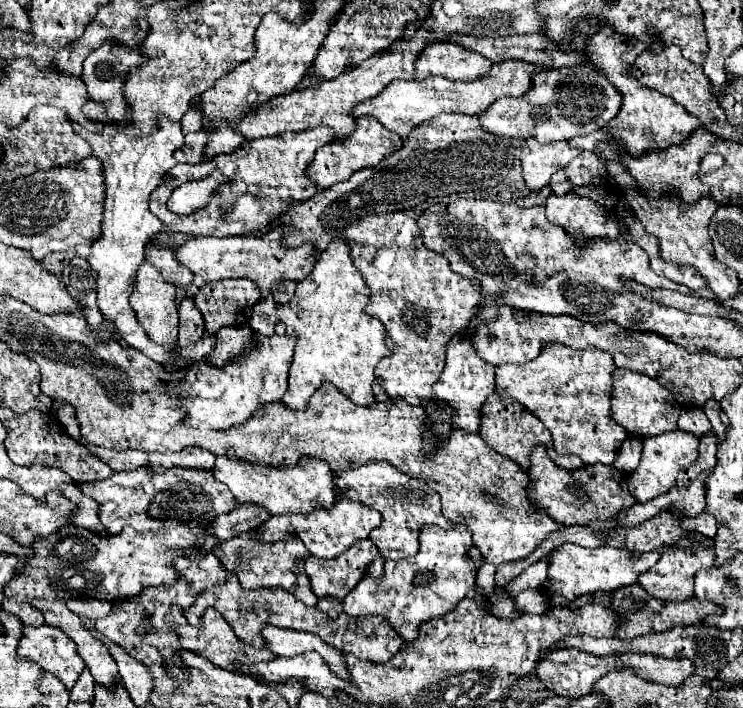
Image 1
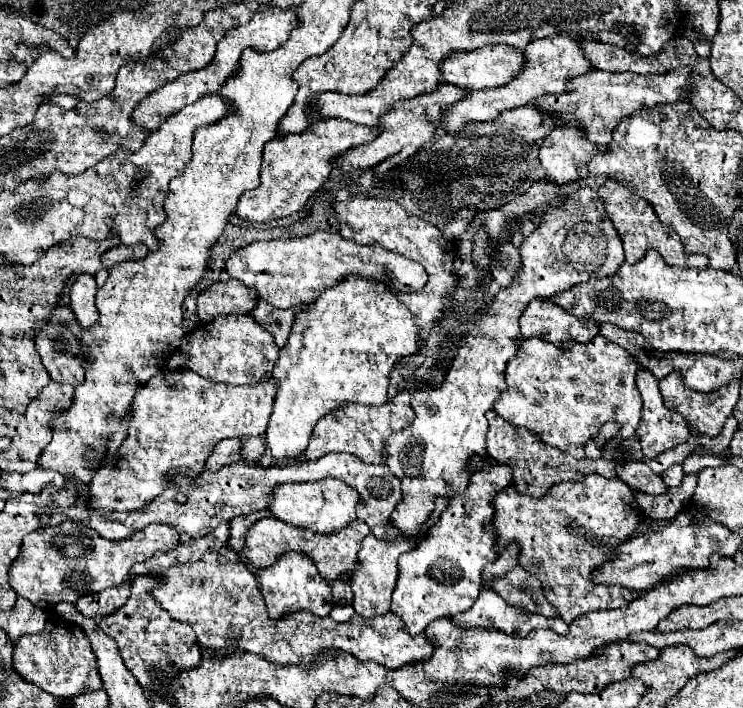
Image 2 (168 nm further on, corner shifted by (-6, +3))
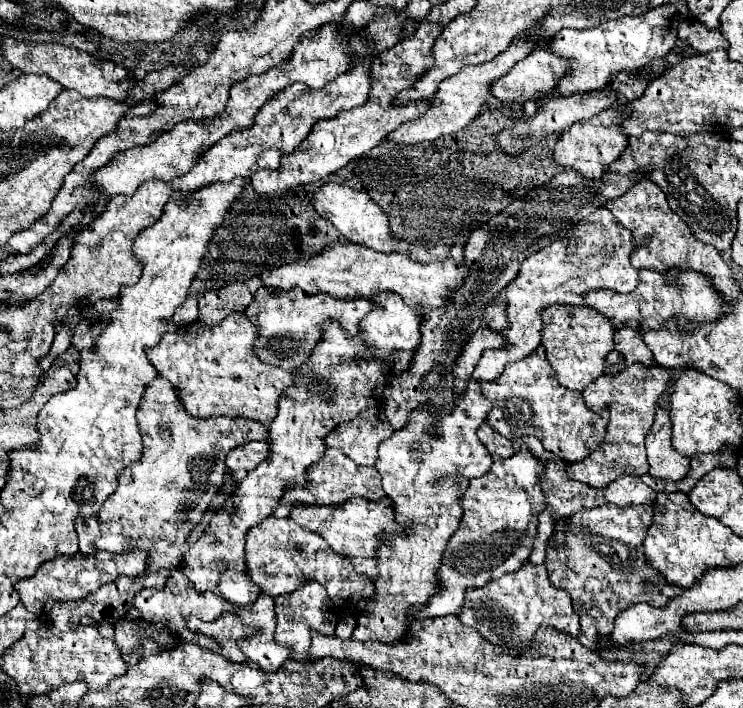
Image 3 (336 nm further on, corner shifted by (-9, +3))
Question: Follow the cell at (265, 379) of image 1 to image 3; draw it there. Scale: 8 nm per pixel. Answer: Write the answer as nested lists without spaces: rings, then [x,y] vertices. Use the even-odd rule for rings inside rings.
[[[156,377],[146,389],[140,399],[138,411],[138,429],[144,439],[142,457],[118,475],[116,491],[104,501],[100,511],[92,517],[78,517],[76,519],[76,533],[80,539],[80,553],[90,555],[96,549],[110,551],[110,553],[124,553],[130,545],[138,545],[148,551],[148,569],[162,569],[162,567],[176,567],[182,559],[182,545],[188,539],[194,525],[200,523],[202,515],[208,511],[208,503],[212,497],[204,497],[204,491],[216,493],[222,483],[222,475],[226,471],[224,459],[232,447],[244,445],[248,441],[262,441],[268,437],[268,429],[264,423],[258,423],[248,417],[192,417],[182,401],[178,399],[178,389],[172,387],[164,377]]]

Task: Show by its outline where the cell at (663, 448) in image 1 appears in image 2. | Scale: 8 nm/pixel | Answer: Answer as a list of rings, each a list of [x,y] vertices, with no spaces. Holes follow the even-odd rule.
[[[673,465],[673,467],[669,467],[661,479],[663,479],[669,487],[677,487],[677,485],[681,485],[681,481],[683,481],[683,467],[681,467],[681,465]]]

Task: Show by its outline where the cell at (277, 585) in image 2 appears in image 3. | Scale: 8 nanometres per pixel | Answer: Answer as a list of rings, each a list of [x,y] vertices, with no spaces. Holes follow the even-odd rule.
[[[308,579],[296,591],[278,595],[274,599],[274,603],[276,603],[276,617],[278,617],[274,639],[280,645],[292,647],[292,651],[296,651],[296,655],[304,655],[304,651],[308,651],[310,629],[316,629],[316,631],[326,633],[326,635],[334,635],[336,609],[334,609],[334,603],[328,599],[328,595],[320,583]]]

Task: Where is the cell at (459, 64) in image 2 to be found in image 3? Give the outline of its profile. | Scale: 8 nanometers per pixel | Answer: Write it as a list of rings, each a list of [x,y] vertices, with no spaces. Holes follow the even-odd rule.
[[[536,47],[528,57],[514,63],[514,67],[490,87],[492,95],[502,101],[512,99],[536,99],[550,91],[560,75],[564,75],[566,63],[552,55],[544,47]]]

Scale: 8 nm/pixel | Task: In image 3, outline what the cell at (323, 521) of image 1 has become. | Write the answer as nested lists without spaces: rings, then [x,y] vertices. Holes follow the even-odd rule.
[[[266,517],[260,525],[252,527],[246,535],[246,567],[250,579],[266,595],[282,595],[294,591],[304,579],[314,579],[326,587],[328,597],[340,607],[356,607],[374,591],[374,583],[354,569],[350,557],[332,551],[320,535],[296,527],[290,519]]]

